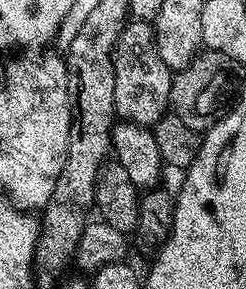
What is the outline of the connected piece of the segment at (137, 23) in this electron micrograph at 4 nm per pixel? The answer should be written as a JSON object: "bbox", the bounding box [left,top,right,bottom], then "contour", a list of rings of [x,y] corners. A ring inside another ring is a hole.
{"bbox":[114,19,172,128],"contour":[[[134,19],[127,22],[118,33],[114,53],[115,67],[115,113],[119,120],[153,128],[171,110],[170,90],[172,72],[160,61],[158,48],[154,45],[154,28],[147,20]]]}

